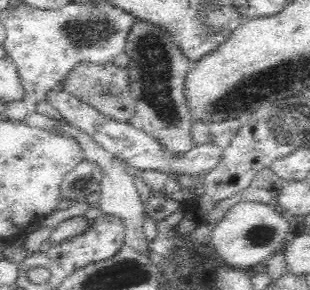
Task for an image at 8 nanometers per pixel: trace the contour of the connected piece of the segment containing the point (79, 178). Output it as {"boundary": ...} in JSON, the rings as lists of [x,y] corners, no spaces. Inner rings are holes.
{"boundary":[[[82,160],[69,171],[61,183],[61,195],[74,198],[76,204],[82,203],[82,197],[99,190],[103,169],[93,161]]]}

